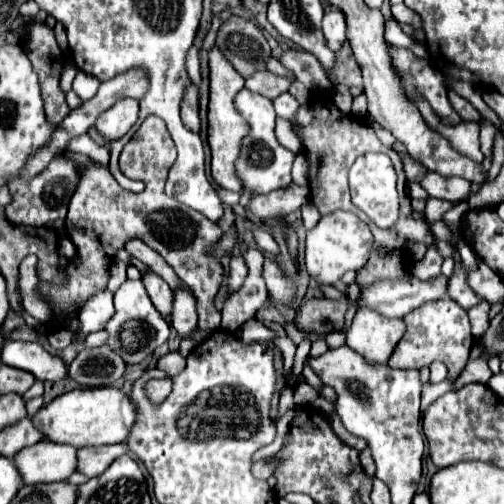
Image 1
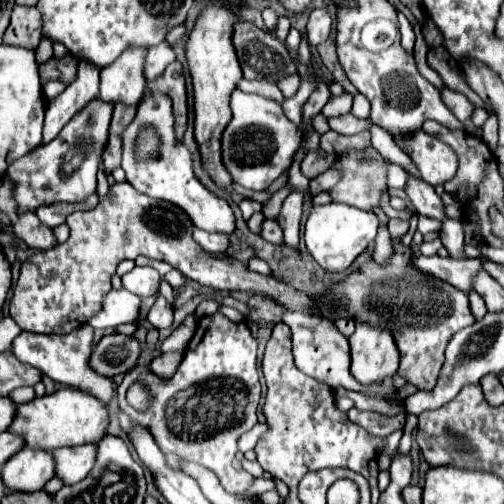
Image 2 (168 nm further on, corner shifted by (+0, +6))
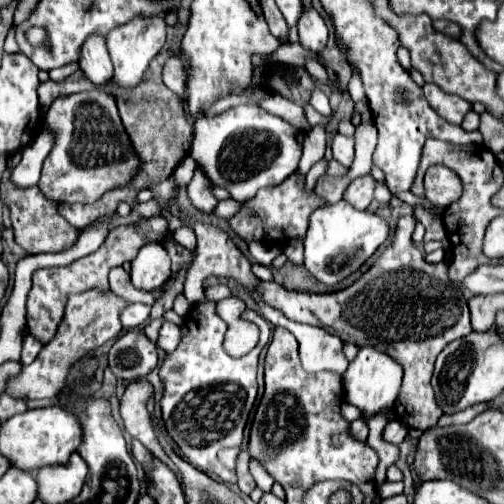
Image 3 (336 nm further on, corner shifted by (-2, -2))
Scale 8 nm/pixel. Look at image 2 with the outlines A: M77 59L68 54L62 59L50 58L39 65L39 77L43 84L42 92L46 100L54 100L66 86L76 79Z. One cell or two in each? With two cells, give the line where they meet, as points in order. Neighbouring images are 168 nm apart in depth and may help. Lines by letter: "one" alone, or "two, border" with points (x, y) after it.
A: two, border (43, 84), (48, 80), (58, 79), (66, 85)

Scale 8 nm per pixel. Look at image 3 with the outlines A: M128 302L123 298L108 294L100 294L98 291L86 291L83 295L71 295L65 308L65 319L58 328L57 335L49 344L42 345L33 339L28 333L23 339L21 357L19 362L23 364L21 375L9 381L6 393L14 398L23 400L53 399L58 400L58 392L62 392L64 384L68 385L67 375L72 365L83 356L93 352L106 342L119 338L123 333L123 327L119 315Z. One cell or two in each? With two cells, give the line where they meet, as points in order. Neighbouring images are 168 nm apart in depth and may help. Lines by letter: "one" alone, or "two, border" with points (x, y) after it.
A: two, border (44, 345), (39, 354), (30, 363), (23, 366)

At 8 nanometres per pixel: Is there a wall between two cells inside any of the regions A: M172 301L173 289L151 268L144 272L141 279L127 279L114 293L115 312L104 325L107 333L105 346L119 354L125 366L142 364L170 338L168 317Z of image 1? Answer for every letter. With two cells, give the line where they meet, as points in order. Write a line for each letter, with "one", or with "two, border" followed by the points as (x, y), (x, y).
A: two, border (141, 278), (149, 300), (167, 318)

